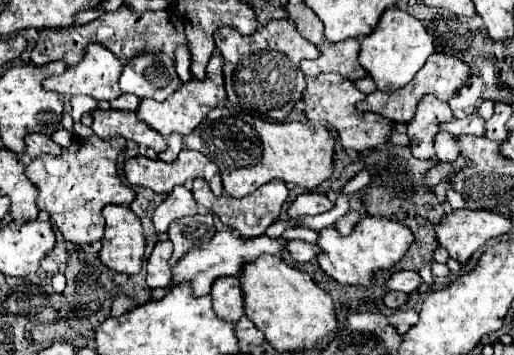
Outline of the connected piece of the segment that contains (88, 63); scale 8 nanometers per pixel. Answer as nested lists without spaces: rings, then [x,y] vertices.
[[[86,45],[84,49],[84,59],[78,65],[68,67],[62,75],[58,77],[46,77],[42,81],[42,87],[48,91],[56,91],[60,95],[90,95],[98,101],[114,101],[120,95],[120,89],[116,85],[118,77],[120,77],[120,69],[122,69],[122,61],[108,49],[104,49],[102,45]]]

